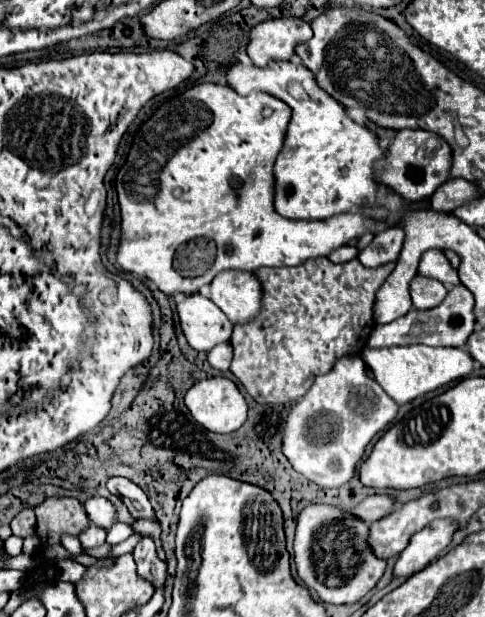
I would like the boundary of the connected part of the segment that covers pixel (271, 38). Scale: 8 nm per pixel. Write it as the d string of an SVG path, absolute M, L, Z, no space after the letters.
M272 18L256 24L248 34L248 56L256 66L270 60L290 60L300 42L312 38L312 28L300 18Z

